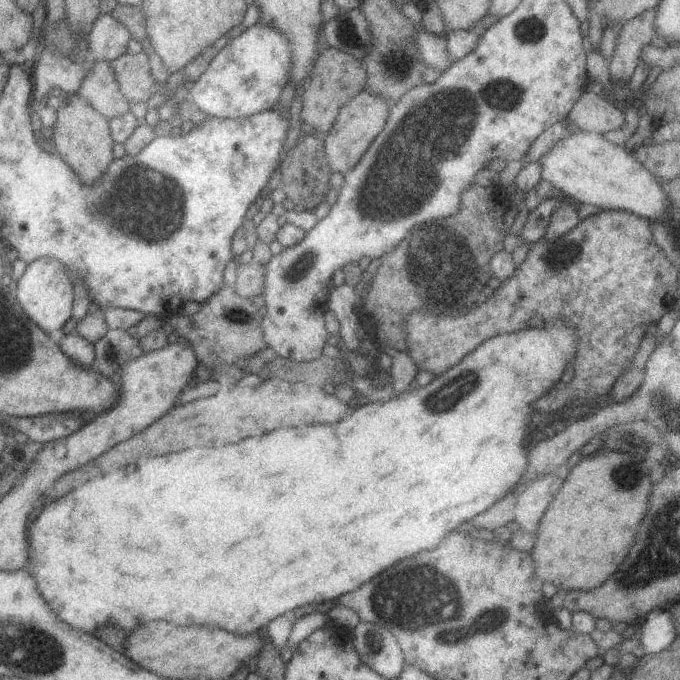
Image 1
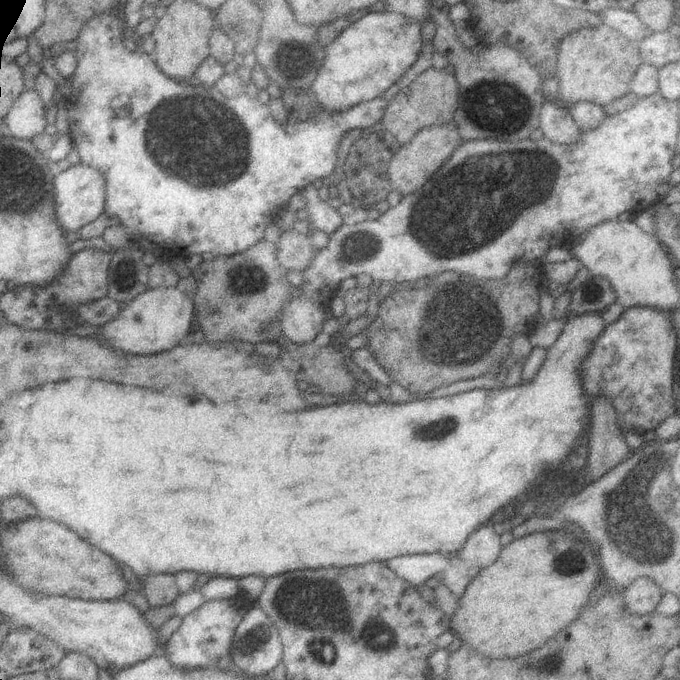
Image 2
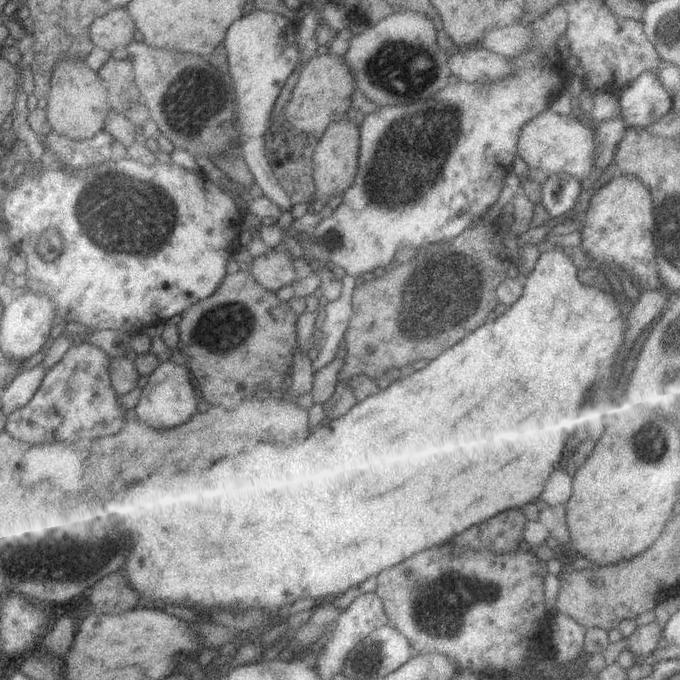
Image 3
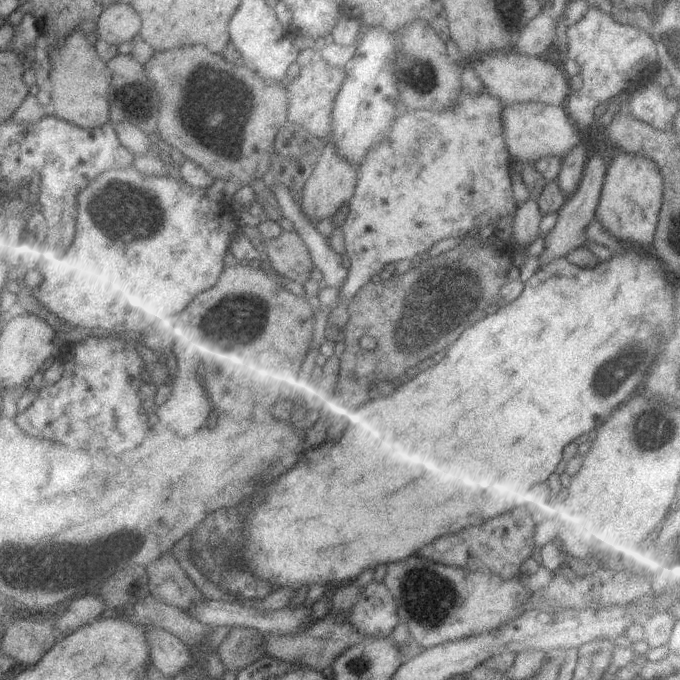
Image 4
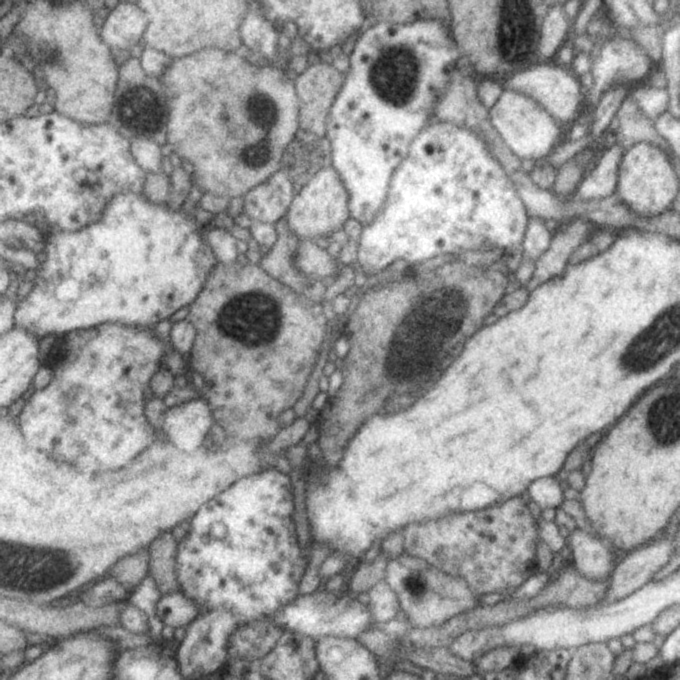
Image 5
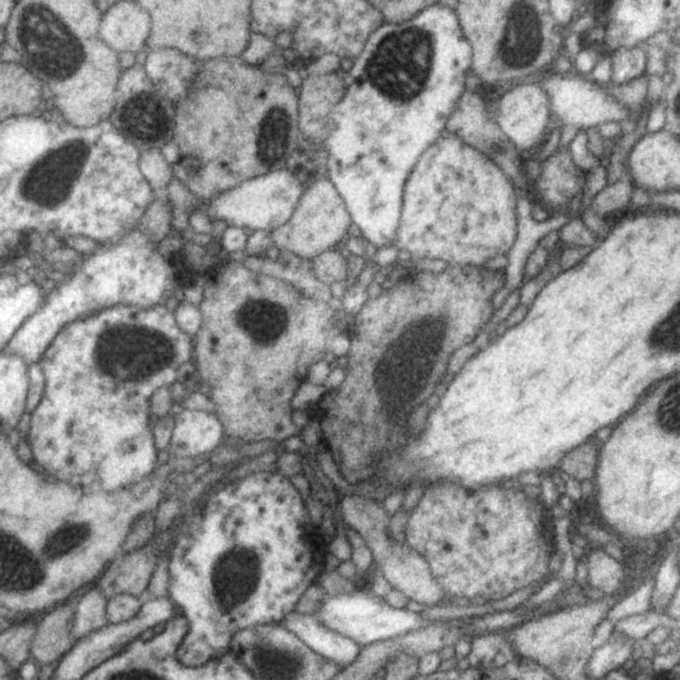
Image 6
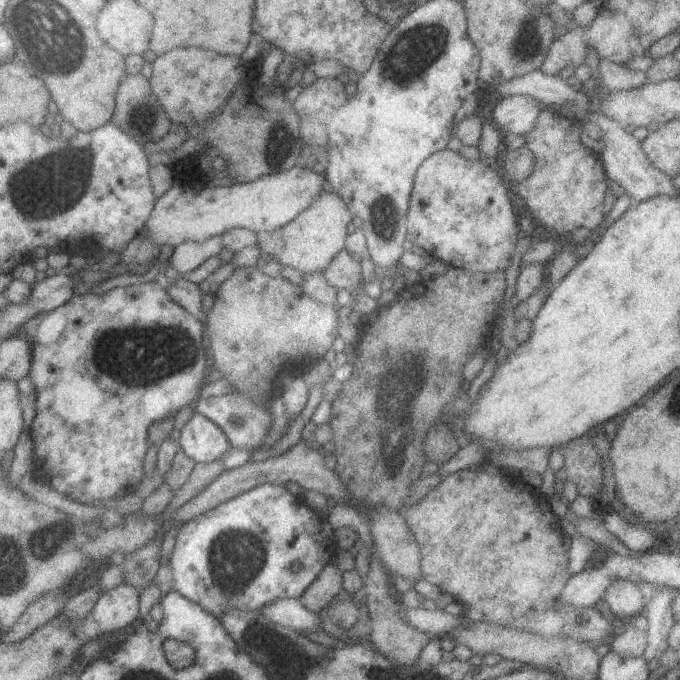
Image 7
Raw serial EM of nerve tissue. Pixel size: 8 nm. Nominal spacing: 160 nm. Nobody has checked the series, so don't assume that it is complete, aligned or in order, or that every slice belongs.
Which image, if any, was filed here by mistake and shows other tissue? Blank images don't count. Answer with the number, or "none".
none

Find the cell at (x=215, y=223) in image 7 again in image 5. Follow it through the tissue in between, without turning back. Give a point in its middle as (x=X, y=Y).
(x=269, y=201)

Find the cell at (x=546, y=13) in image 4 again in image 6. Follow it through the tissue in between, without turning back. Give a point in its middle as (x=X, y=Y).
(x=561, y=6)

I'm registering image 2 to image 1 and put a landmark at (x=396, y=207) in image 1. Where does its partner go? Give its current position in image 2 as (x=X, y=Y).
(x=442, y=238)

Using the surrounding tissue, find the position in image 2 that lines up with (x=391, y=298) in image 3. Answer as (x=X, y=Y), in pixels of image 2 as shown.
(x=409, y=321)

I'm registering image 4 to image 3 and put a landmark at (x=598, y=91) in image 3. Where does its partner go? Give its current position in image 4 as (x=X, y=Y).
(x=600, y=88)

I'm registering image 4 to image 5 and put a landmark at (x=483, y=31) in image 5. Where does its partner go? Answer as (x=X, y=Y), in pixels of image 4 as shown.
(x=479, y=29)

